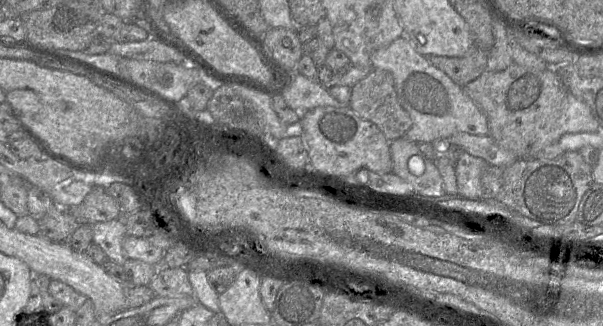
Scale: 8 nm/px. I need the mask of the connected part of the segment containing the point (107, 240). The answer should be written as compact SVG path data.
M122 217L92 226L93 243L98 245L109 260L123 265L127 260L122 243L126 237L126 226Z

